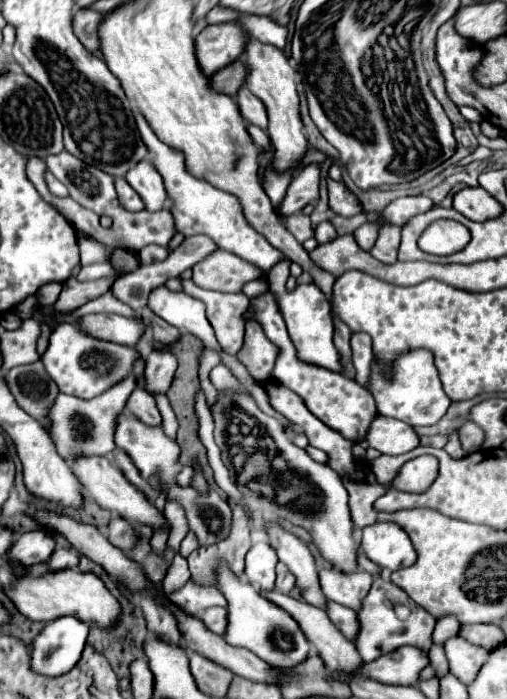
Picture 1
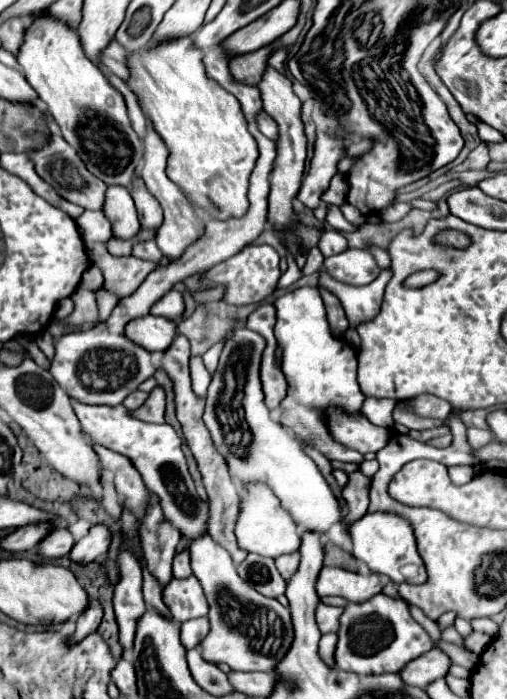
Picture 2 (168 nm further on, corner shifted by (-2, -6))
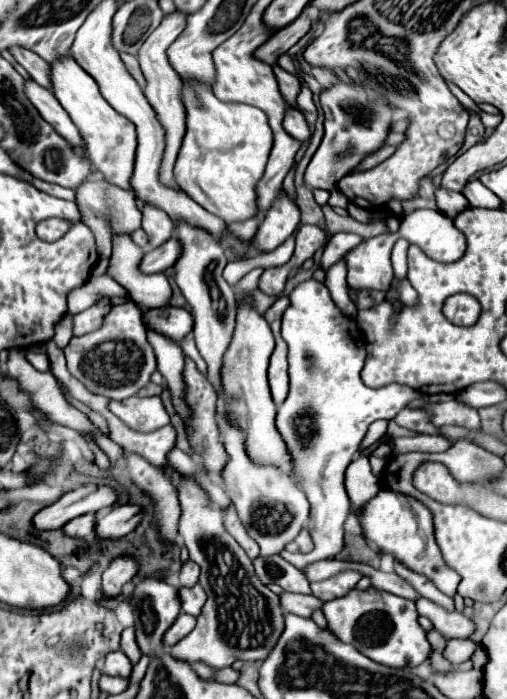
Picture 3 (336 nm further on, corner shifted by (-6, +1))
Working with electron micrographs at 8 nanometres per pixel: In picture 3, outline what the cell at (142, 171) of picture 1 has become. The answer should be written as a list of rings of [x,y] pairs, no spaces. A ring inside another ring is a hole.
[[[143,204],[143,230],[149,236],[149,248],[161,246],[165,240],[173,236],[173,224],[159,212],[159,208],[151,208],[151,204]]]

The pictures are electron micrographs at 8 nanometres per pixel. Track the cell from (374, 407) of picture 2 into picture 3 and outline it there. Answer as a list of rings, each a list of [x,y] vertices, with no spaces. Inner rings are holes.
[[[377,420],[369,427],[365,438],[363,439],[359,451],[367,448],[377,442],[381,437],[386,434],[388,426],[387,420]]]

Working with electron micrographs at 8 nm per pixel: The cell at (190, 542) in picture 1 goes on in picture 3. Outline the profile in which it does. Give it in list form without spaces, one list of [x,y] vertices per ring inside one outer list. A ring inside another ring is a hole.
[[[187,560],[183,562],[181,566],[181,572],[179,572],[179,580],[181,580],[181,586],[193,586],[199,578],[199,566],[193,562],[193,560]]]

